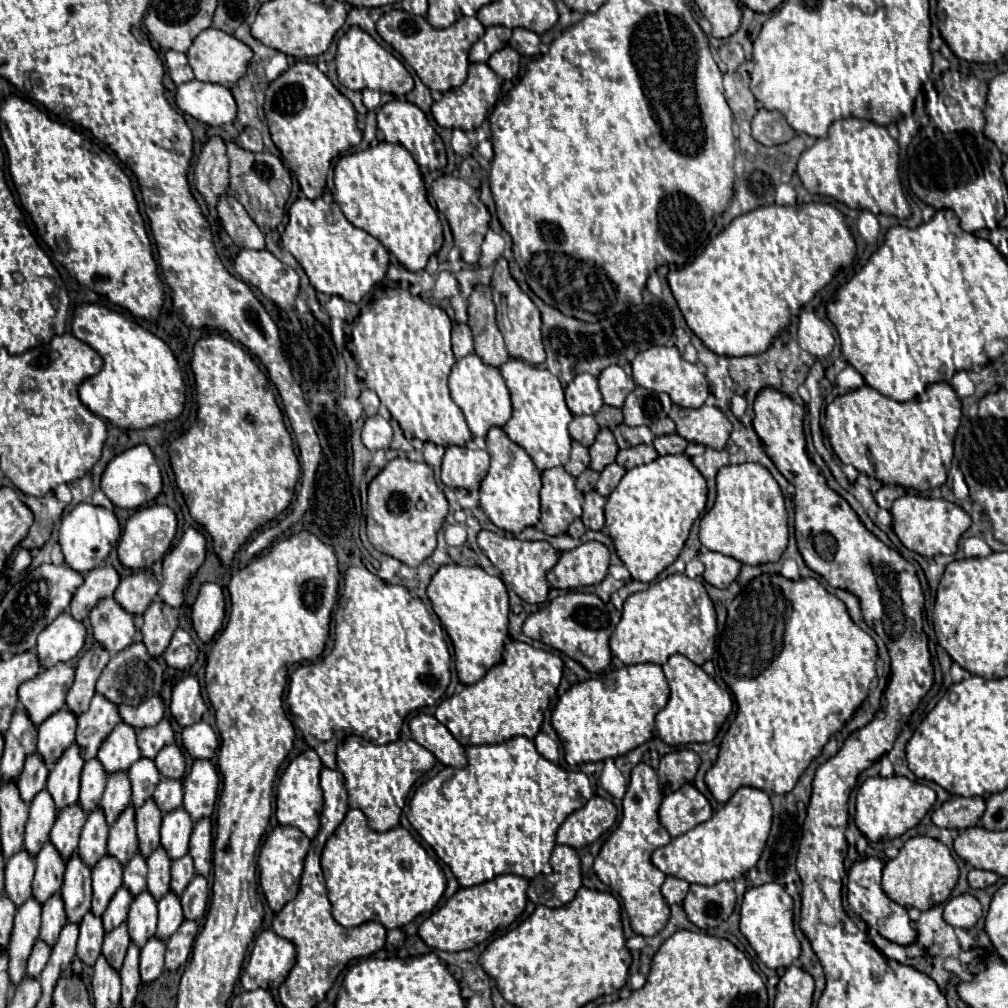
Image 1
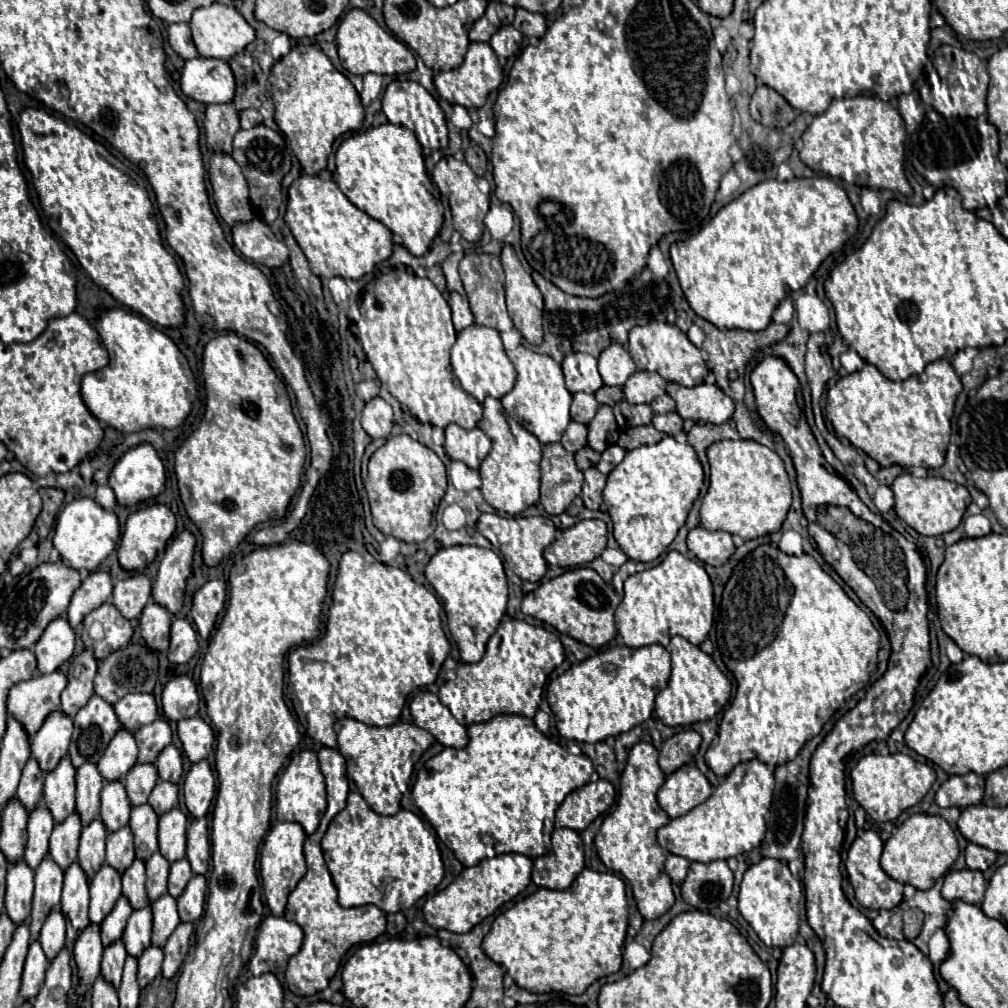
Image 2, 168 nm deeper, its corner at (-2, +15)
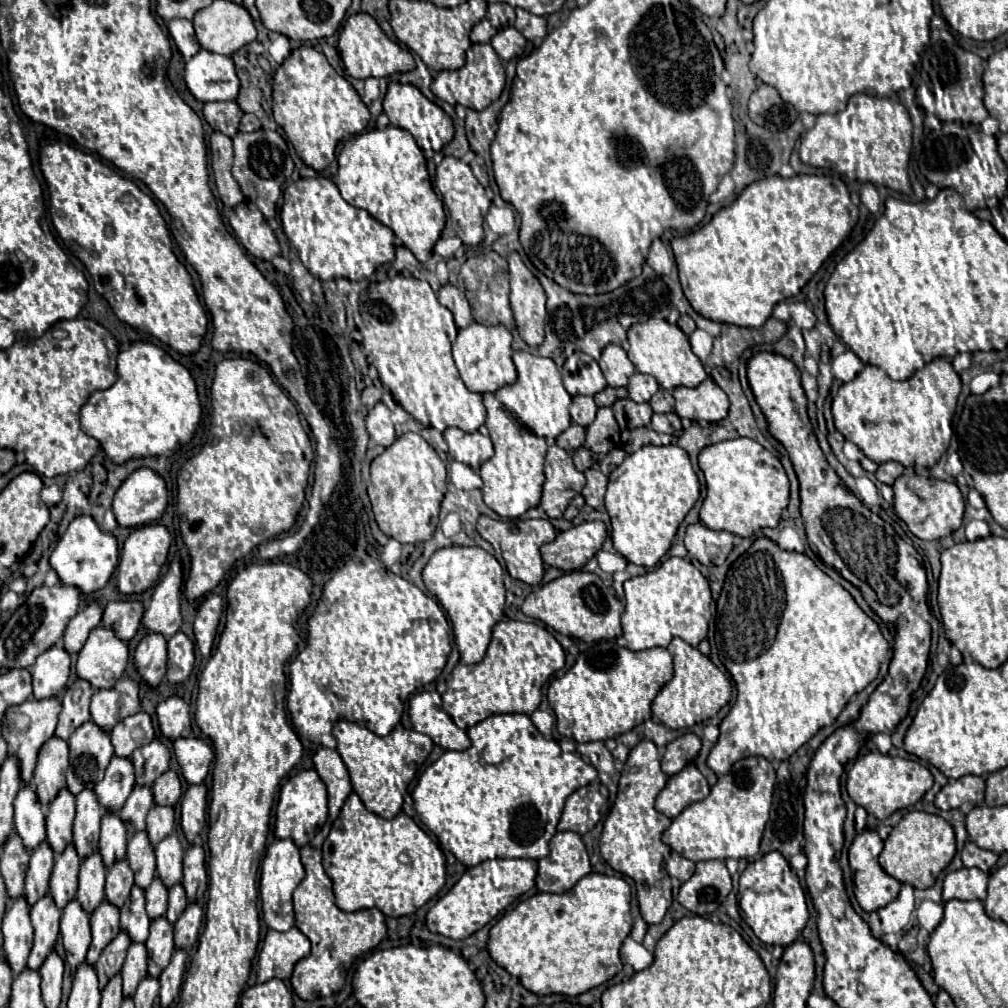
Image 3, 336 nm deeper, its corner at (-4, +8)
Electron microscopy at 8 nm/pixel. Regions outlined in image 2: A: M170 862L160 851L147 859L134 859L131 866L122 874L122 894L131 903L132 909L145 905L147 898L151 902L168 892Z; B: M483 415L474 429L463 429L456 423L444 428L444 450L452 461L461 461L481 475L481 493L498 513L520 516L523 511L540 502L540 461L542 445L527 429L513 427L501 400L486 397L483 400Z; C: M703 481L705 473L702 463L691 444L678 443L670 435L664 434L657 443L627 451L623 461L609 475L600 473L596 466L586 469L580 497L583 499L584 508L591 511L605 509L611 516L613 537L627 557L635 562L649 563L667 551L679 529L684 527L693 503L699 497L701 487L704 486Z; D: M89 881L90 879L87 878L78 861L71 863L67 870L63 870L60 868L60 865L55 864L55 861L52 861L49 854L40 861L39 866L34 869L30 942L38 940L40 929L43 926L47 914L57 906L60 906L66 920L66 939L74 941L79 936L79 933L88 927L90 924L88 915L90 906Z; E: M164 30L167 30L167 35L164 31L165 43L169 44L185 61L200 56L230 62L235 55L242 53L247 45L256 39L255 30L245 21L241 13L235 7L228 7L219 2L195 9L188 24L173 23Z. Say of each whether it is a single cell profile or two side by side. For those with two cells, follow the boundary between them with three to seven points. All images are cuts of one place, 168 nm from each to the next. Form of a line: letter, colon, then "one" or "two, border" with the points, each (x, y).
A: two, border (144, 861), (145, 889), (148, 897)
B: two, border (479, 425), (491, 441), (491, 447), (490, 451), (480, 462), (478, 470)
C: two, border (606, 475), (602, 489), (603, 508)
D: two, border (64, 870), (59, 900), (60, 905)
E: two, border (188, 23), (192, 42), (198, 55)

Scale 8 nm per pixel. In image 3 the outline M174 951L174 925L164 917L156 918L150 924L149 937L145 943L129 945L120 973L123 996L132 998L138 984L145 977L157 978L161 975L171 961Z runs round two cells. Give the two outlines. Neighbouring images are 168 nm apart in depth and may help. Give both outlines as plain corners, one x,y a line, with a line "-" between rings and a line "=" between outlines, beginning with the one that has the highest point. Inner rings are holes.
164,917
156,918
150,924
149,937
144,944
147,950
148,976
157,978
176,951
174,925
=
131,943
121,967
124,997
132,998
138,984
148,976
147,950
144,943

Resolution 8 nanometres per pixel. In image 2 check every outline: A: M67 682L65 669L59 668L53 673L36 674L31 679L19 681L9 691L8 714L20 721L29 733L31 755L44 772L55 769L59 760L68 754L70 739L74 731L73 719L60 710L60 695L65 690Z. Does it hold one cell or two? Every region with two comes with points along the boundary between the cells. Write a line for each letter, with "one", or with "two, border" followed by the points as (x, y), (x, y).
A: two, border (59, 710), (52, 711), (44, 719), (40, 727), (30, 736)

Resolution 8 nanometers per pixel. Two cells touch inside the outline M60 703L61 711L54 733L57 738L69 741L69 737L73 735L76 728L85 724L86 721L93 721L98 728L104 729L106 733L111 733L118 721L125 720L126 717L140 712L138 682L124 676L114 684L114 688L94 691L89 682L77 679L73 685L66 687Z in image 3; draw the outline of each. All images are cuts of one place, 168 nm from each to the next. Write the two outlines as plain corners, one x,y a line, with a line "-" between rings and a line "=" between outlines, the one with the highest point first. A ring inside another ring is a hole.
122,677
114,688
94,691
90,701
91,721
111,733
118,721
140,712
138,682
132,678
=
77,679
73,685
66,687
62,695
61,711
54,735
62,740
69,741
76,728
91,721
89,712
90,701
94,693
91,684
85,680

